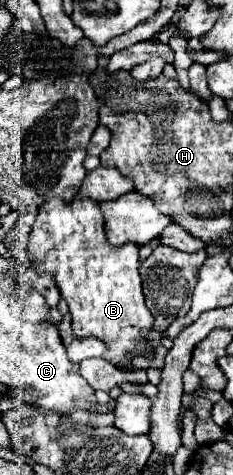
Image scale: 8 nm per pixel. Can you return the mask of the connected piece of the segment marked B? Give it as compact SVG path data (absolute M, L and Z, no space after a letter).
M72 198L70 202L66 200L46 200L40 210L38 218L32 226L30 232L30 242L28 242L28 252L32 254L34 260L40 262L40 270L52 272L56 278L56 284L60 288L62 298L70 306L72 314L72 330L74 336L96 336L108 344L108 354L104 360L112 362L114 366L122 370L132 370L128 356L136 352L146 352L146 356L152 356L154 350L148 350L148 342L142 340L140 330L142 328L152 328L154 316L144 304L144 294L142 294L142 280L140 280L140 256L138 256L138 246L136 244L124 244L124 246L112 246L106 240L106 230L104 230L104 216L100 210L100 202L90 200L90 198Z

